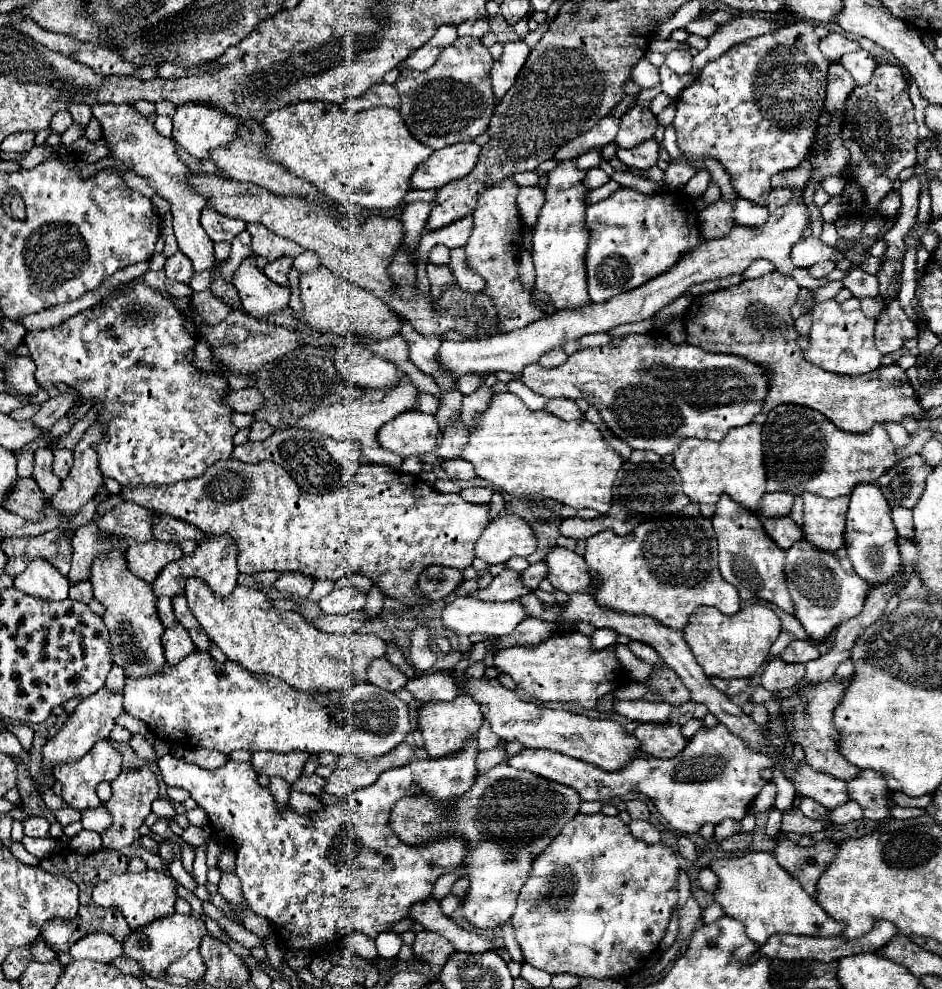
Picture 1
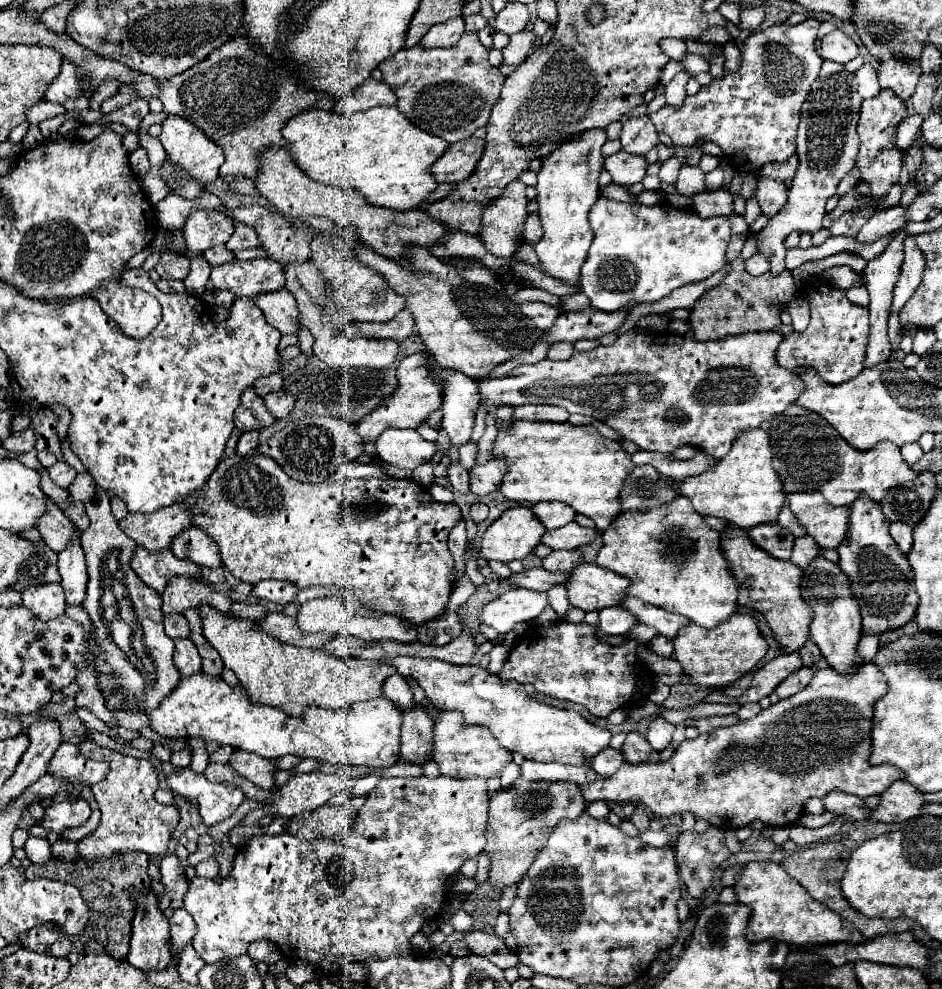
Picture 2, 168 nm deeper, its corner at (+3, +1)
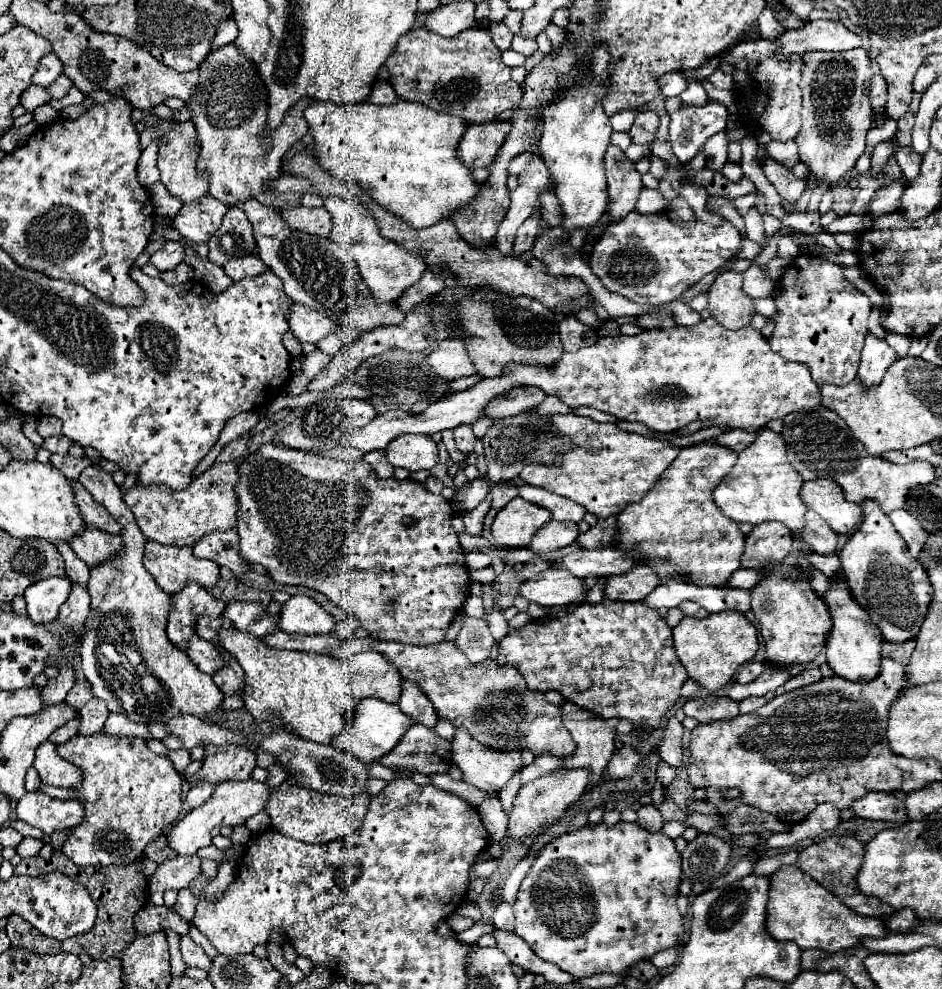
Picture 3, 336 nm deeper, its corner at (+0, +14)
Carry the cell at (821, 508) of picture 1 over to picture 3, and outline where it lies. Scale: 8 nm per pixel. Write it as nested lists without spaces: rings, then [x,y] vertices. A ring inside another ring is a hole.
[[[833,479],[807,481],[801,487],[803,503],[821,515],[835,533],[849,533],[861,519],[861,507],[845,501],[841,487]]]

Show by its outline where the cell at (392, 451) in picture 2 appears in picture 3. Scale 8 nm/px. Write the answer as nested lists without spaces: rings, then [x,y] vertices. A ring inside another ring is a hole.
[[[401,435],[387,445],[385,457],[391,465],[409,471],[431,469],[437,465],[437,443],[429,435]]]

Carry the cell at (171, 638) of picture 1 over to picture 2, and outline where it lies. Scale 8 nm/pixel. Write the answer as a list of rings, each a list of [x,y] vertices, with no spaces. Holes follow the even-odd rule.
[[[174,640],[176,650],[174,650],[174,664],[178,664],[178,670],[182,678],[188,678],[192,674],[198,674],[202,670],[202,658],[194,646],[192,640]]]

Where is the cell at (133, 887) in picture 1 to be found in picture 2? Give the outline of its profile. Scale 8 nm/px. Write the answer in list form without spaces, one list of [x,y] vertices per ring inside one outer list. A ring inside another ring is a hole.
[[[152,892],[138,894],[138,914],[132,922],[132,942],[126,960],[144,972],[158,972],[172,964],[170,924]]]

